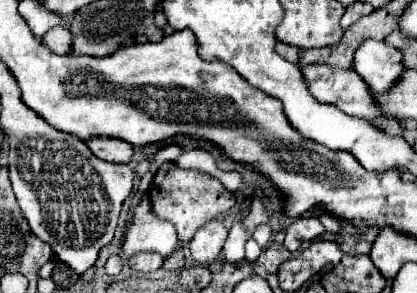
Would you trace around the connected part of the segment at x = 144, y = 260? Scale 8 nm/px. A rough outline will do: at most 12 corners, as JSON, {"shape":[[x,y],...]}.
{"shape":[[139,253],[129,259],[129,267],[141,273],[155,271],[163,257]]}

